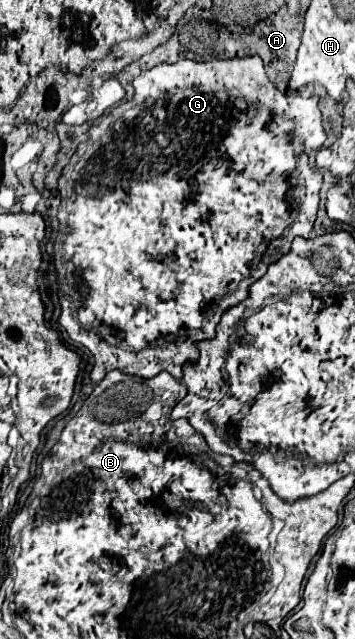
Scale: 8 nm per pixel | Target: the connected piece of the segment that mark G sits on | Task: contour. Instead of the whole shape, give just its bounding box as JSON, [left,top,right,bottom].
[55,56,327,384]

